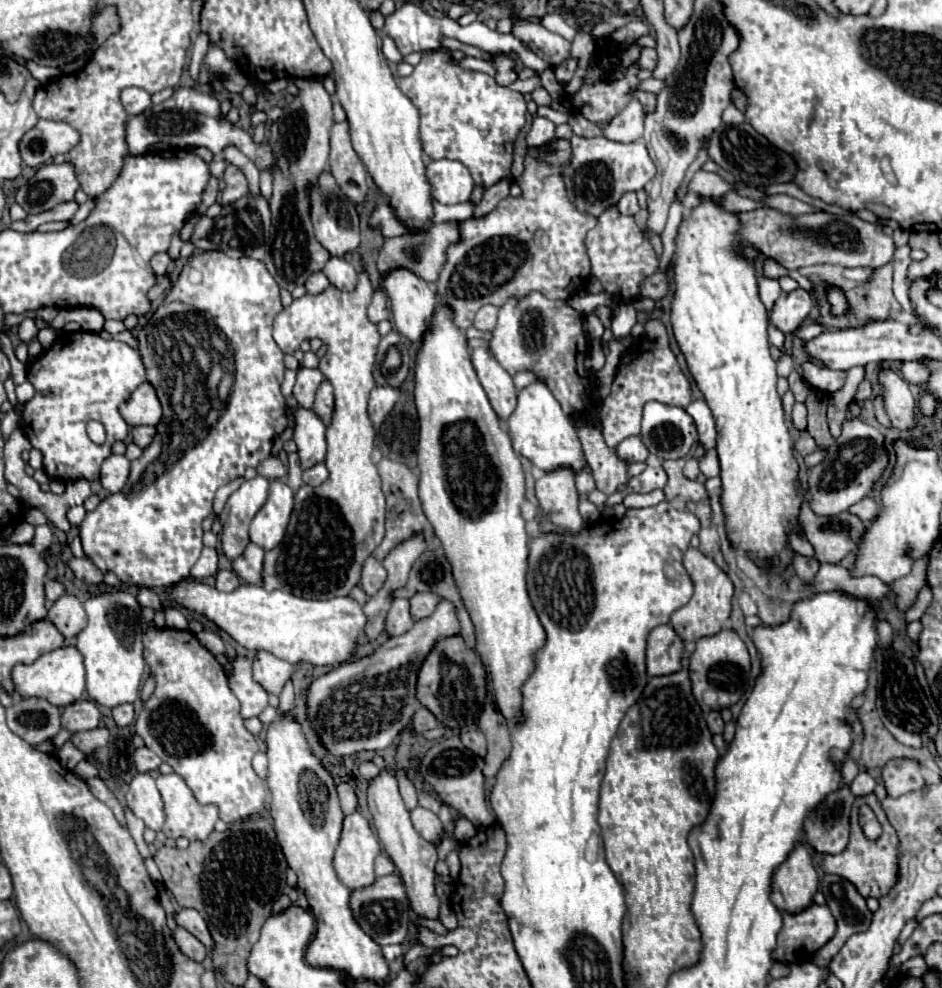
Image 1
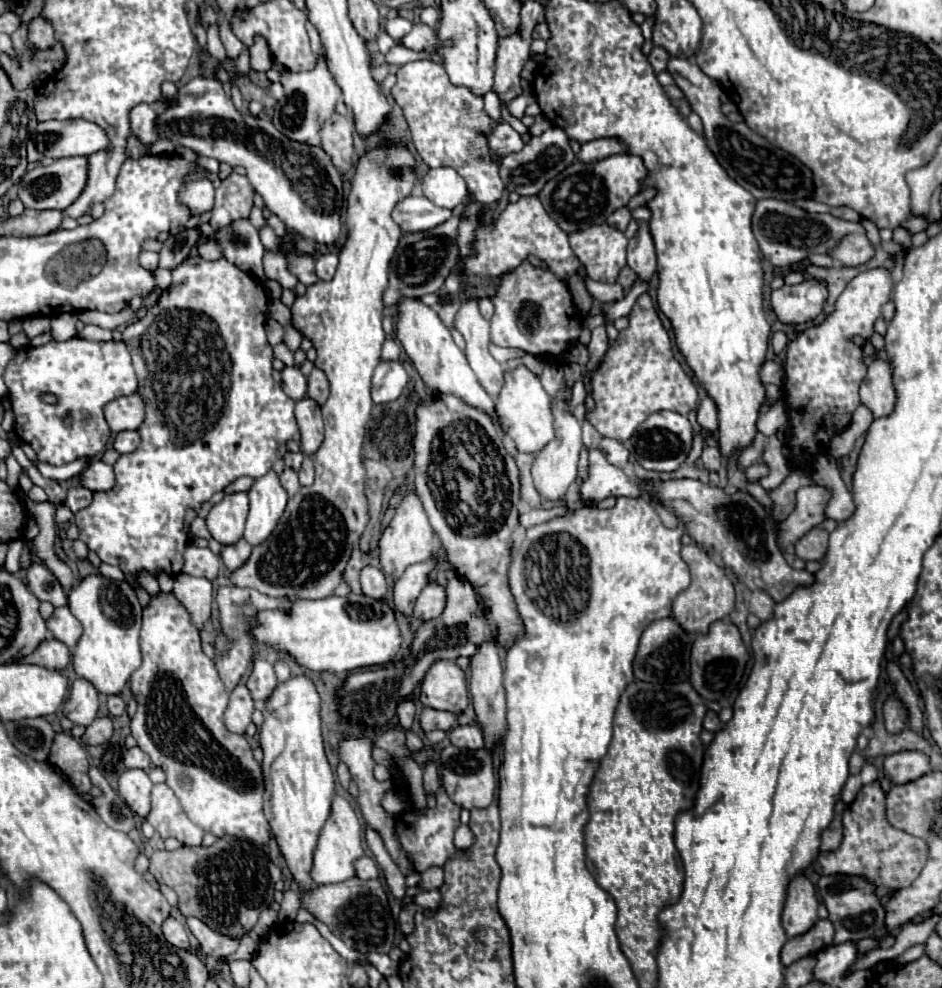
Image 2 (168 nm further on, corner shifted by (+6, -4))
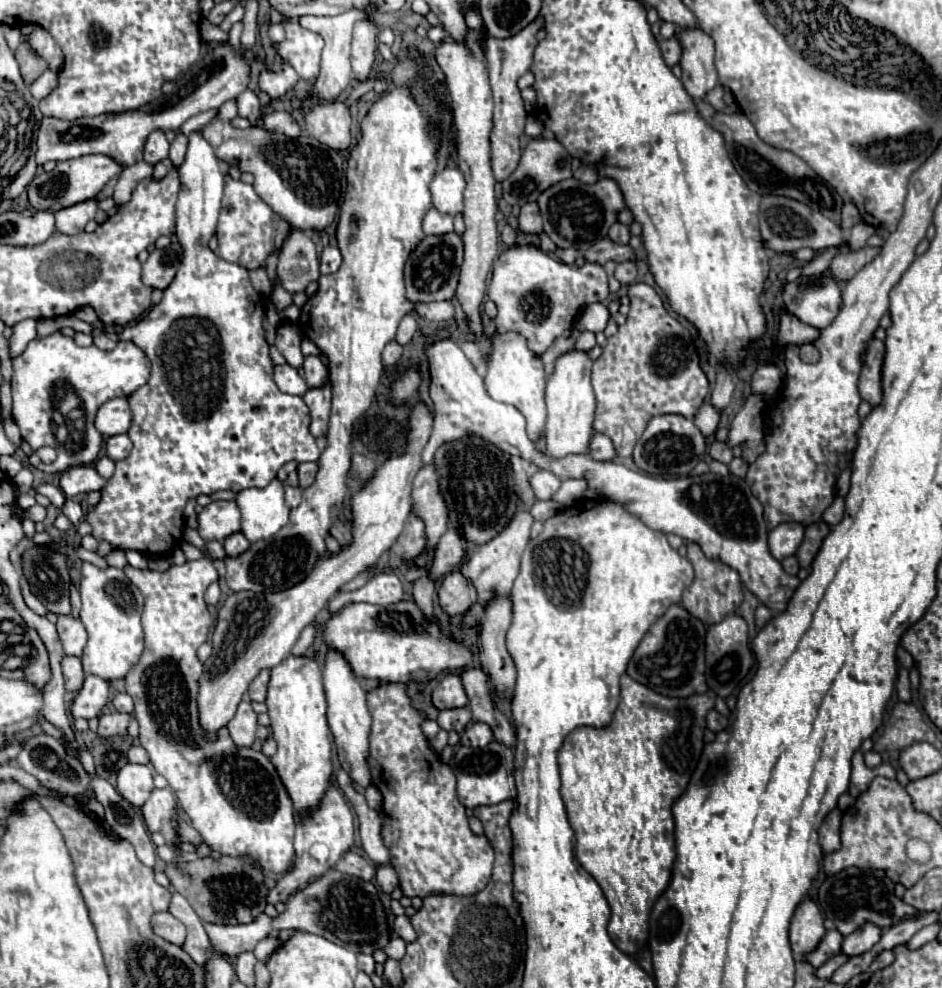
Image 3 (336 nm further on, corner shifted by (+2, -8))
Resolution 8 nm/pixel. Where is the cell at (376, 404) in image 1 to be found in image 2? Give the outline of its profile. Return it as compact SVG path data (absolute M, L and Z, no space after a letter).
M380 360L372 378L372 400L376 404L396 400L406 382L408 374L398 360Z

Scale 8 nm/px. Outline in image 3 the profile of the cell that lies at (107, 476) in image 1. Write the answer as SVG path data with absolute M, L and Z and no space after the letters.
M74 466L60 476L60 488L64 490L66 496L76 496L76 494L88 494L94 490L102 490L106 486L106 478L98 474L94 466Z

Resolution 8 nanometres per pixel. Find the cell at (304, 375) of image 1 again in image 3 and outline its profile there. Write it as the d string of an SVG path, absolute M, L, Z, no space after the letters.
M288 364L274 368L274 382L286 394L304 396L306 390L308 390L308 386L306 386L304 378L298 374L298 370L292 368L292 366L288 366Z

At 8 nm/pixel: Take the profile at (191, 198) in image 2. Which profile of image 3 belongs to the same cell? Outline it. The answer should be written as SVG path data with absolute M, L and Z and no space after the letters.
M192 132L190 134L190 144L188 144L188 152L186 152L186 160L184 164L178 168L178 174L180 174L180 194L178 194L178 202L176 202L176 236L184 248L184 258L182 258L182 264L176 272L176 278L172 280L172 284L164 290L164 296L160 300L160 304L152 306L150 312L140 320L136 322L134 326L126 326L120 334L120 340L130 340L134 342L150 360L152 364L152 370L150 370L150 378L148 382L138 388L130 398L130 408L132 408L132 414L134 414L134 422L128 430L128 436L134 444L132 452L128 458L124 460L118 460L116 462L116 472L114 476L110 478L108 486L102 490L102 498L100 502L88 510L86 514L86 520L90 522L92 526L92 536L96 540L106 540L112 548L118 548L118 550L136 550L136 552L142 552L142 554L150 554L150 556L162 556L162 554L168 554L182 538L182 530L184 530L184 506L190 498L196 498L198 494L214 494L218 490L234 490L234 492L240 492L240 490L246 490L246 488L264 488L268 486L276 472L280 470L280 466L288 460L298 460L298 462L308 462L308 460L318 460L320 456L320 450L314 442L314 436L310 434L308 426L310 426L310 414L308 414L308 406L304 404L304 400L300 396L290 396L290 394L284 394L278 390L278 386L274 384L274 364L270 360L270 346L266 342L266 332L264 332L264 326L262 326L262 318L264 318L264 306L258 304L258 298L254 296L262 296L254 290L254 286L250 286L250 278L248 278L248 270L238 266L238 264L230 264L230 262L224 262L220 260L210 248L208 248L208 238L214 234L216 230L216 222L218 222L218 212L220 212L220 198L222 198L222 188L224 188L224 176L220 174L220 168L218 168L218 160L214 156L214 150L212 146L200 136L200 132Z

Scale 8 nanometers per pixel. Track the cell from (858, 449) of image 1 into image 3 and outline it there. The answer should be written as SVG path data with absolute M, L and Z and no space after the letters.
M784 522L782 526L776 526L768 536L770 552L776 560L782 560L786 556L796 554L802 538L804 538L804 526L798 522Z

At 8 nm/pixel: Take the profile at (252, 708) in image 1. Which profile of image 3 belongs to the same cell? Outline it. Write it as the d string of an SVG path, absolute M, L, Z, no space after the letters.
M242 700L234 718L228 722L230 736L236 746L252 746L256 736L256 712L252 710L252 704L248 700Z

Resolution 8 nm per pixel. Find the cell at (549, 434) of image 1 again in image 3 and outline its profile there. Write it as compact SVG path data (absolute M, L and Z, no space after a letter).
M502 334L494 338L494 354L484 378L486 392L504 404L510 404L526 418L526 432L532 442L546 432L546 374L540 358L528 350L520 334Z

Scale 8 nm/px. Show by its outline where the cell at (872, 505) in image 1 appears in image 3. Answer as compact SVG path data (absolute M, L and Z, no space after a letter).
M836 496L834 502L826 508L824 512L824 522L828 522L830 526L836 526L842 518L844 518L844 498L842 496Z

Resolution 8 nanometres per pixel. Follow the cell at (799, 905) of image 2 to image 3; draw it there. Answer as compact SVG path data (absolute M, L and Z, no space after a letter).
M804 898L798 904L790 922L790 944L792 944L794 956L802 958L804 954L812 952L822 940L824 932L826 932L824 920L816 902L810 898Z

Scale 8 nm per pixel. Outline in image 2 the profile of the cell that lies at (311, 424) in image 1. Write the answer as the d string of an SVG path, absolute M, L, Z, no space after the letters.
M302 398L296 402L294 414L300 426L300 434L302 434L300 448L306 454L314 454L324 438L324 422L322 422L320 406L312 398Z

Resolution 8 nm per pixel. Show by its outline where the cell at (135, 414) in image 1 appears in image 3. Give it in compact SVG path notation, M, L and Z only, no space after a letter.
M114 398L106 402L96 416L96 428L104 436L124 434L130 428L130 422L132 422L132 414L126 398Z

